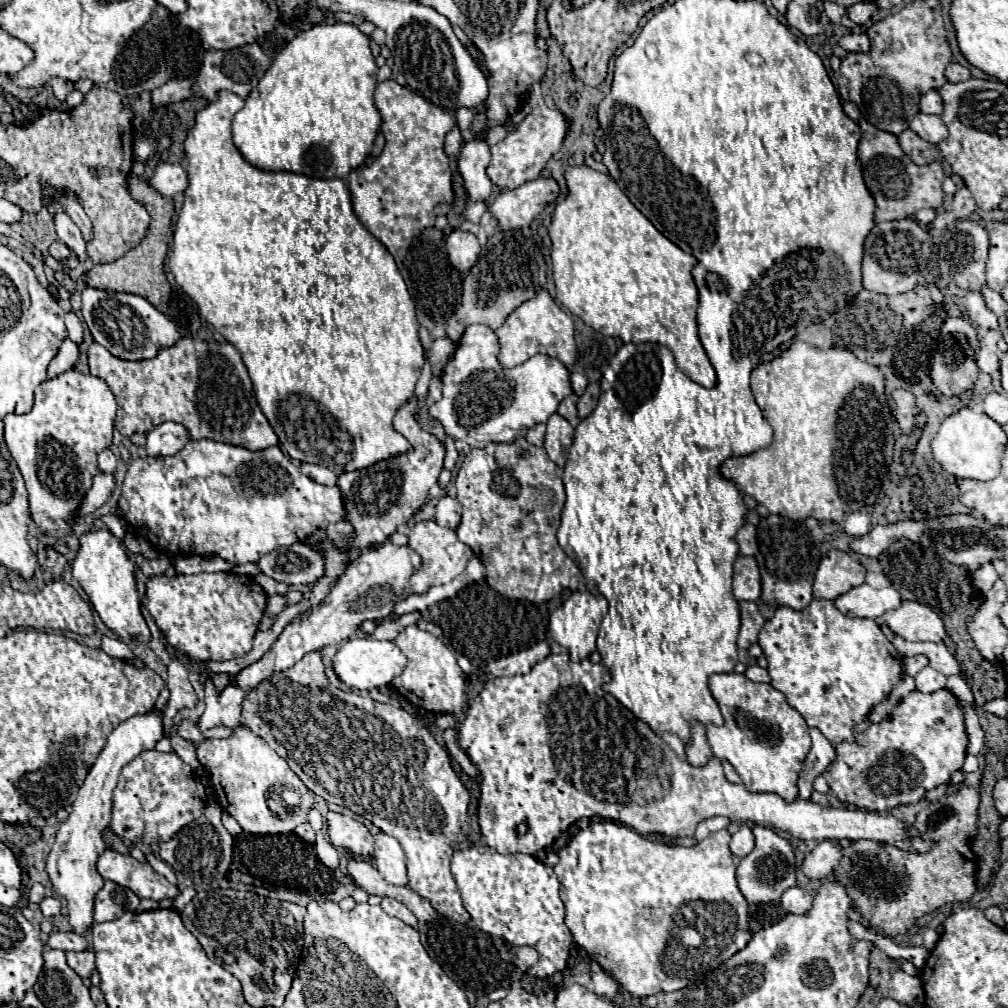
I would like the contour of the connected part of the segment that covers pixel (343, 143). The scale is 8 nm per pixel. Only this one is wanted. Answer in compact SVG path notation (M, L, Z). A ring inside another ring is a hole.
M316 24L298 32L272 58L266 74L232 120L234 144L242 156L262 170L286 170L324 180L346 178L362 166L382 124L382 116L374 106L378 66L368 42L368 36L354 24Z

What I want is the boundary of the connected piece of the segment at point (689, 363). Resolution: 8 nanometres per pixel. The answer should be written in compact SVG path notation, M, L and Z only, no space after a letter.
M586 164L566 168L568 196L556 204L548 234L552 240L552 272L556 284L556 298L564 308L578 316L586 326L602 332L604 336L620 338L622 342L642 344L658 342L672 350L678 368L696 384L712 388L716 372L702 348L696 326L698 290L692 280L692 266L696 258L682 252L676 244L664 238L652 222L624 196L616 182Z

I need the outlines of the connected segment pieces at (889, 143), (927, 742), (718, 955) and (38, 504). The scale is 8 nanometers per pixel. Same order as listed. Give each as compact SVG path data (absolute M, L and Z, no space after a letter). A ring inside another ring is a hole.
M852 102L844 104L844 112L852 120L856 120L862 130L862 138L858 142L858 160L862 164L864 182L866 182L872 198L876 200L876 220L878 222L902 220L902 218L914 216L922 208L938 210L944 204L942 180L946 176L944 176L940 162L932 162L926 166L914 164L898 146L898 138L892 136L890 132L882 132L882 130L874 128L872 124L868 124Z
M914 690L900 702L890 720L870 724L866 732L856 736L856 742L838 744L836 754L836 760L824 770L822 776L838 800L874 812L890 812L900 804L916 804L928 790L934 790L940 784L948 784L952 774L962 770L966 758L964 712L956 696L948 690L938 690L934 694L922 694Z
M590 822L586 830L578 832L572 838L572 842L558 852L558 856L560 856L560 862L554 866L554 872L560 880L560 898L566 908L566 926L572 934L572 940L580 948L584 948L588 956L596 960L624 990L628 990L634 996L644 998L658 992L676 992L686 988L690 982L700 980L704 972L720 966L738 950L742 950L752 936L748 930L748 902L736 886L736 874L734 874L736 866L732 862L732 852L728 848L728 830L712 832L712 836L704 838L692 848L682 848L682 846L668 846L662 842L650 842L648 838L634 832L632 828L626 828L616 822Z
M70 370L34 390L34 408L28 414L4 418L4 438L24 476L32 520L44 534L60 538L72 532L74 512L90 488L92 476L98 474L96 456L112 442L114 416L116 398L106 382ZM44 452L46 468L40 468L38 462Z

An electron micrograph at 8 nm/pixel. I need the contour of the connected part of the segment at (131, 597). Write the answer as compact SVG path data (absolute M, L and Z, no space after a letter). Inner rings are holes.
M90 530L80 536L80 548L72 562L72 576L78 580L102 622L120 638L138 638L148 642L150 630L140 612L140 598L136 590L134 564L130 562L122 542L110 530Z

